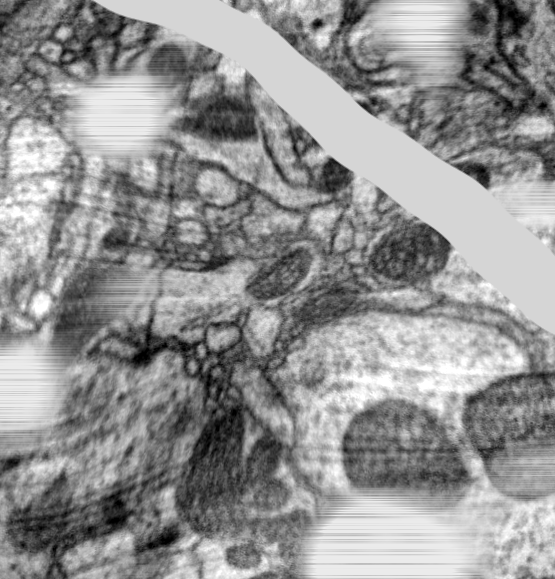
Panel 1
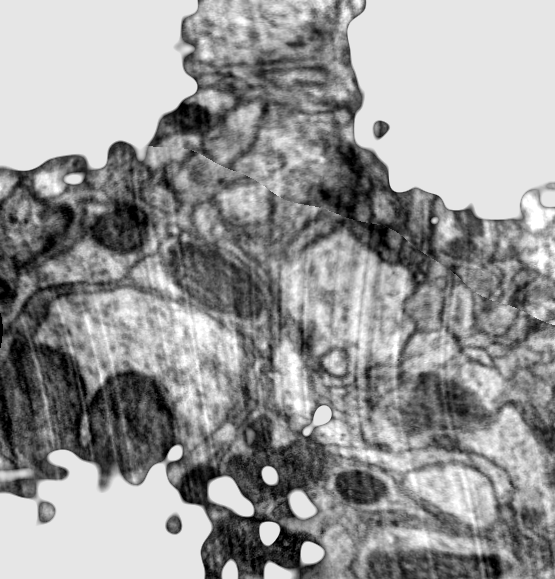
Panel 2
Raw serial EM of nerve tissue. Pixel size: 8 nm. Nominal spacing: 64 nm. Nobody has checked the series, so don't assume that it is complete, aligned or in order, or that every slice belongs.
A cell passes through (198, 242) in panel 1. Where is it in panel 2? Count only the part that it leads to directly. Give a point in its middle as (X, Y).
(387, 209)

